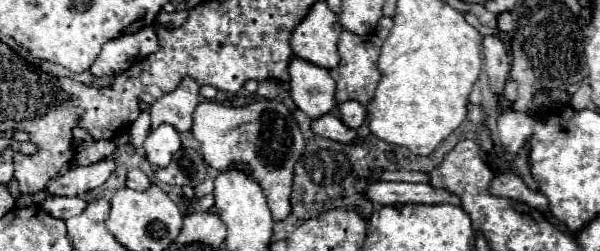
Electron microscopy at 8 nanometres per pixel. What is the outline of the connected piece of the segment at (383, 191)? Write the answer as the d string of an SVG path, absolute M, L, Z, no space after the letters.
M377 182L367 188L367 196L381 206L389 204L459 204L459 198L445 190L435 190L429 184L407 182Z

